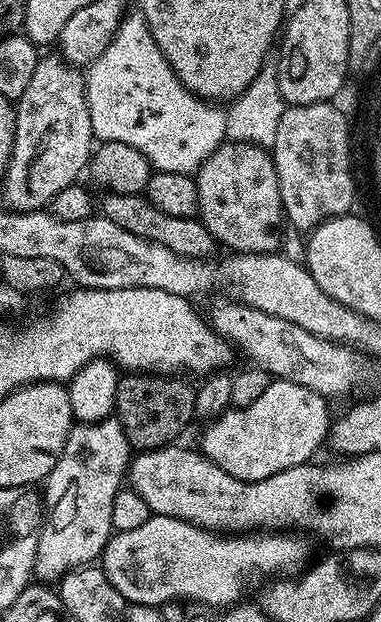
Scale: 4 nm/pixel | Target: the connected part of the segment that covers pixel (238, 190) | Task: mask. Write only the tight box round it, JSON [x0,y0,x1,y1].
[195,143,283,255]

